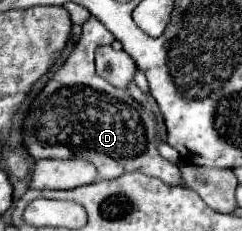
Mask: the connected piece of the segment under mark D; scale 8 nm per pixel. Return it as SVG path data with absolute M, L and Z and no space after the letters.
M89 19L83 25L81 39L65 63L55 71L43 91L33 99L27 111L21 137L23 147L33 159L81 159L97 167L99 179L117 179L119 175L141 171L159 177L169 185L181 185L179 169L165 161L157 151L155 117L143 109L127 91L99 79L93 65L93 53L101 45L111 45L115 37L97 21Z

